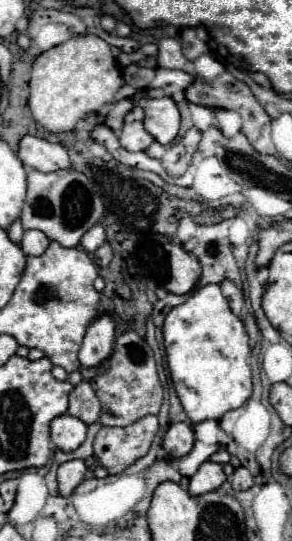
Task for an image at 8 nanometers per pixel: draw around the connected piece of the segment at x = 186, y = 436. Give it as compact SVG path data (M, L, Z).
M174 423L164 435L162 447L168 451L172 459L180 459L188 455L194 447L194 429L190 423Z

